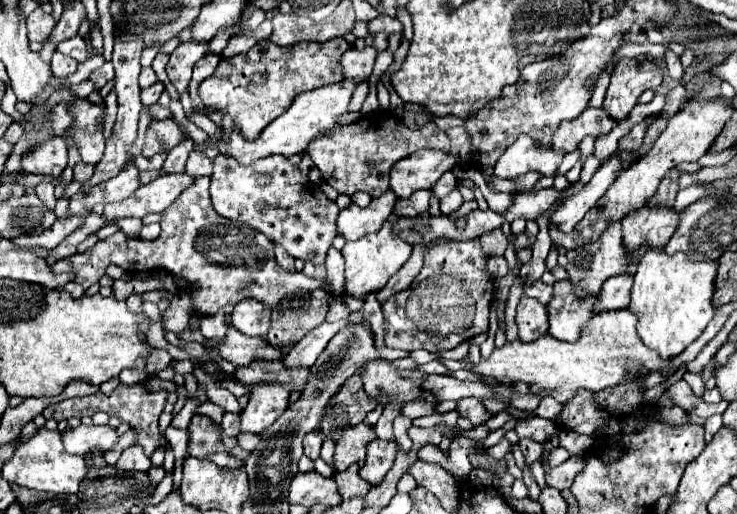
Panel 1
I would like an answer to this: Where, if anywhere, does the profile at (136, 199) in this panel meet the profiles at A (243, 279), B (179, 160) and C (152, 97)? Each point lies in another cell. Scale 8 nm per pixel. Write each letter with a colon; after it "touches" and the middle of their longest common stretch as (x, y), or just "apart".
A: touches (178, 195)
B: touches (175, 173)
C: apart

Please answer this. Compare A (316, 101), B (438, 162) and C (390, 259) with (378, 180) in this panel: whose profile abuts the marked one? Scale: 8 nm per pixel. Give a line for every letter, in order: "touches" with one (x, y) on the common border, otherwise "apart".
A: touches (319, 135)
B: touches (410, 155)
C: apart

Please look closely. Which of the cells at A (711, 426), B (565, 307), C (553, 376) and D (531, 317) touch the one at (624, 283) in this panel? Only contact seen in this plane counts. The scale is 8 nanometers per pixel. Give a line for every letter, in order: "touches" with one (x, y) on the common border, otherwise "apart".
A: apart
B: touches (592, 306)
C: touches (610, 310)
D: apart

